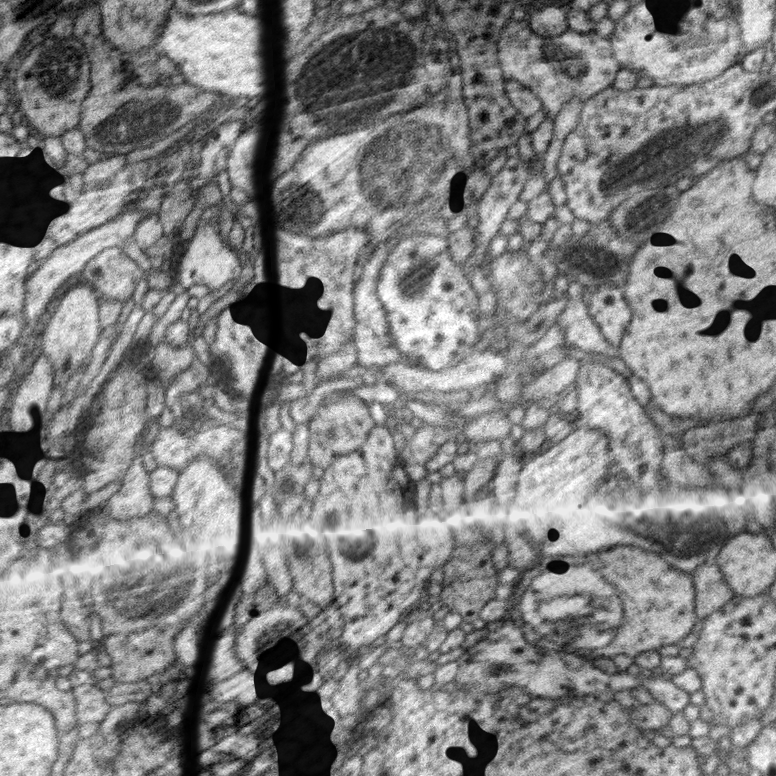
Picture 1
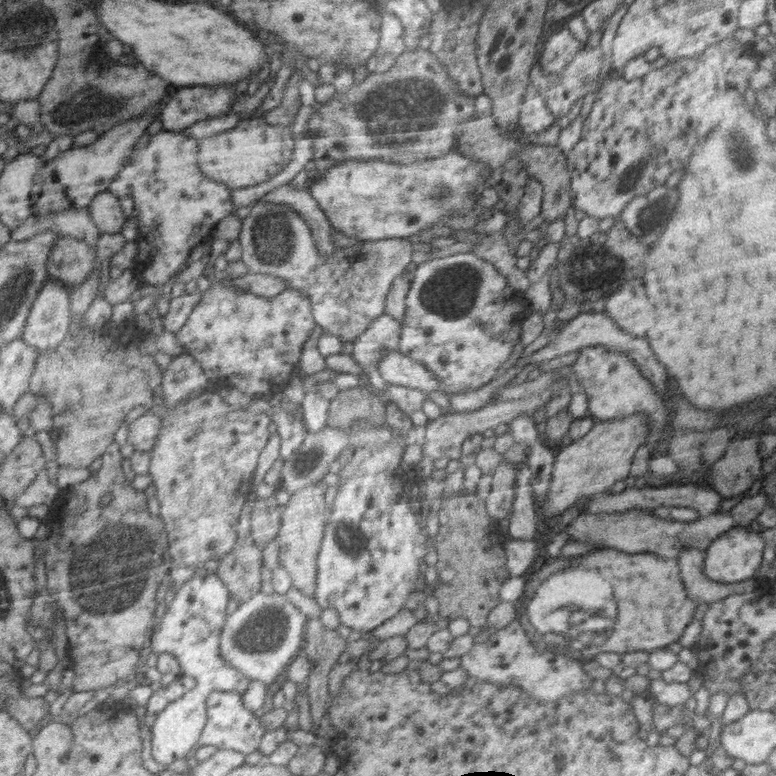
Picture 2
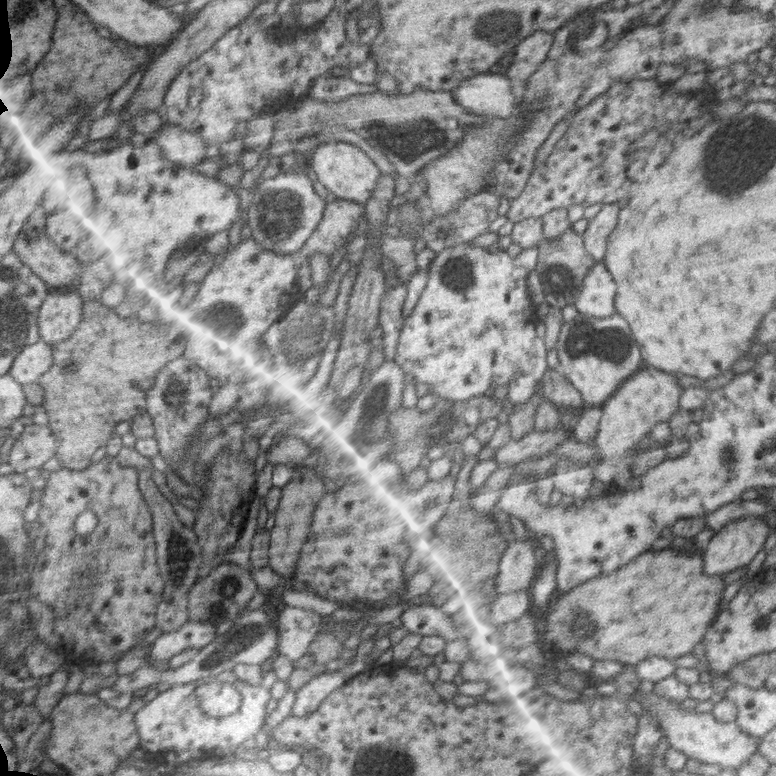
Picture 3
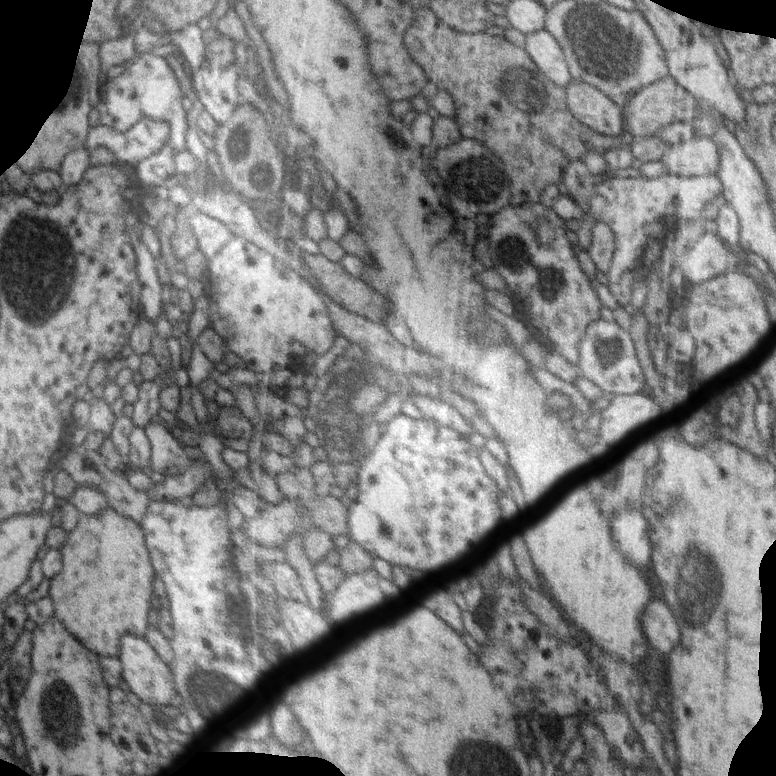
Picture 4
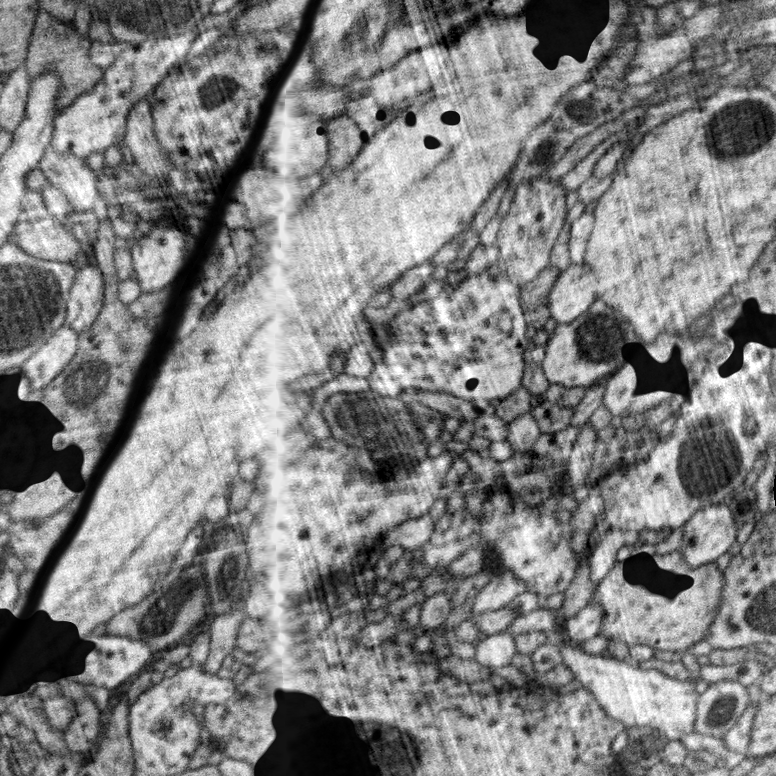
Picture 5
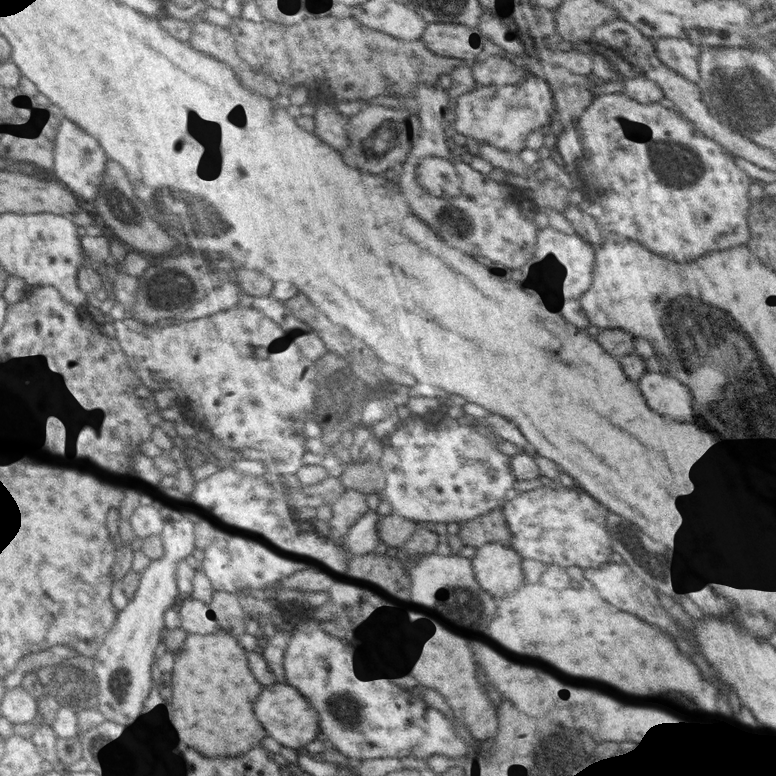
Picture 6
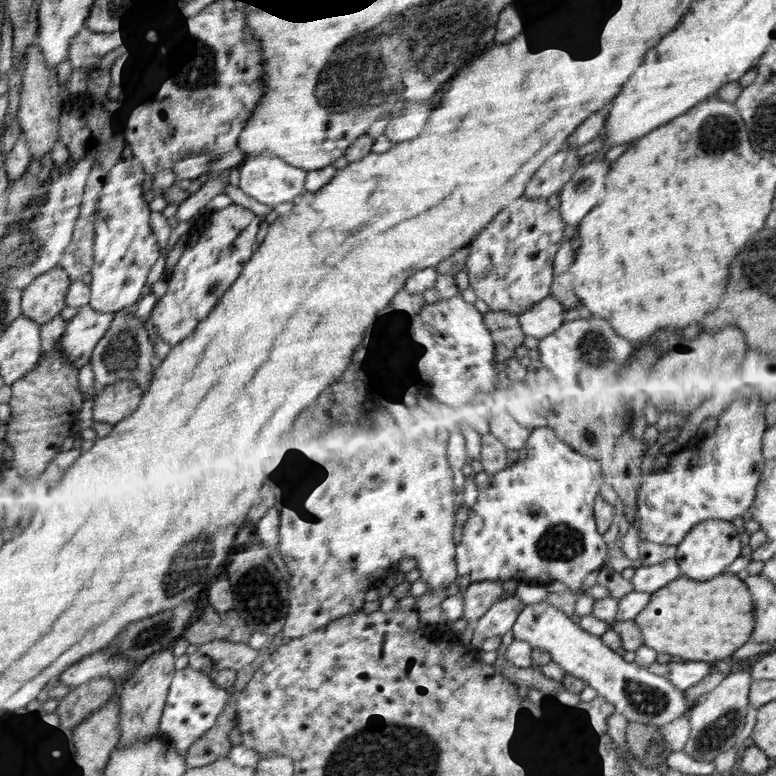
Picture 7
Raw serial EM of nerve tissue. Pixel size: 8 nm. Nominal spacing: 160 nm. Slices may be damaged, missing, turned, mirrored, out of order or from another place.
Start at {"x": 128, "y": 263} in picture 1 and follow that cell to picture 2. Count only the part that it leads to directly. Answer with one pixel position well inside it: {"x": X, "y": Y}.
{"x": 72, "y": 262}

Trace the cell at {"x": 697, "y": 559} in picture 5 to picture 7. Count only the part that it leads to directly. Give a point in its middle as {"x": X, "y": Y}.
{"x": 711, "y": 548}

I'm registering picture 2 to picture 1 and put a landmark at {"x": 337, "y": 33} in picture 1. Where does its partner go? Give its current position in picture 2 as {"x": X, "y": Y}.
{"x": 388, "y": 67}

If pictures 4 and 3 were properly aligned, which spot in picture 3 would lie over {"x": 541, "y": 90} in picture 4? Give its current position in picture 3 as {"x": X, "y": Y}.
{"x": 63, "y": 355}

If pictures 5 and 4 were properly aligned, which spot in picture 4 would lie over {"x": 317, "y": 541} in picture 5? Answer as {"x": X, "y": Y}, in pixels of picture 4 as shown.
{"x": 247, "y": 298}

